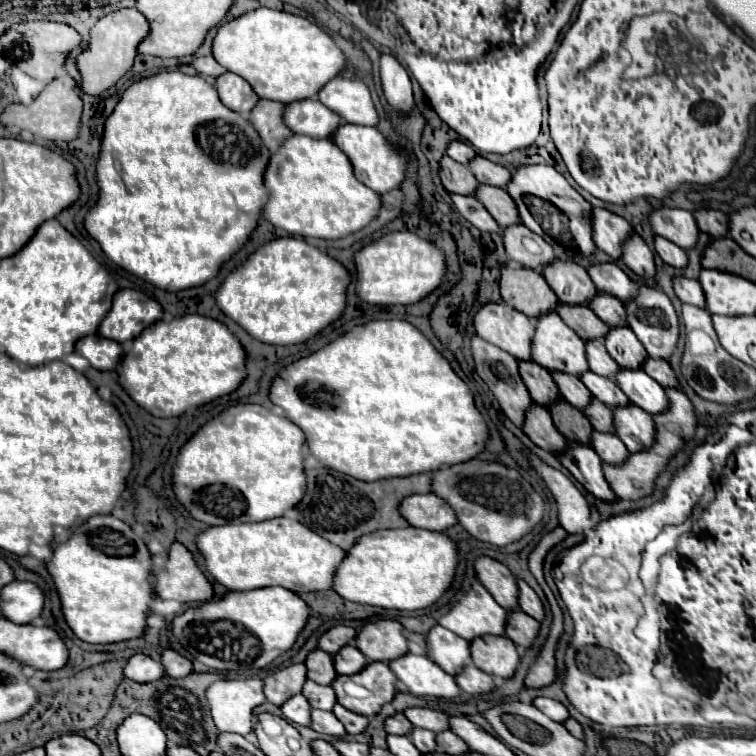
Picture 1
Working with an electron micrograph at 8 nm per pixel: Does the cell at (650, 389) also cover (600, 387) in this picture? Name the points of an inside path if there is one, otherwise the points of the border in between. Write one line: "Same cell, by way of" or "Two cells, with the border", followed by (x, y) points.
Two cells, with the border (612, 379), (620, 387), (620, 390), (623, 390), (624, 394), (627, 394), (627, 397), (630, 399), (630, 403)

